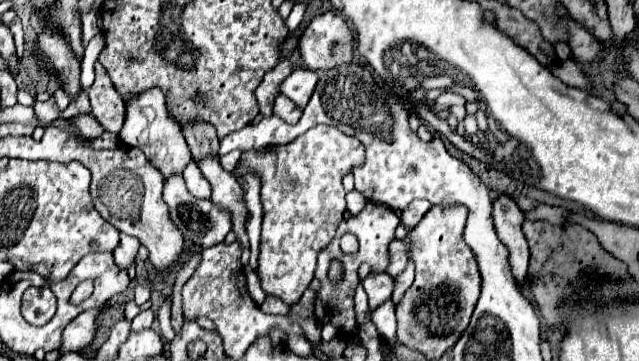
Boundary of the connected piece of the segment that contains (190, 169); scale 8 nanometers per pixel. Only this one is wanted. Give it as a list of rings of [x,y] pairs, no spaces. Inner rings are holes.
[[[195,162],[187,164],[187,168],[183,170],[183,178],[187,182],[189,192],[195,198],[209,198],[211,196],[211,186],[209,186],[207,178],[201,174],[201,170],[195,166]]]

